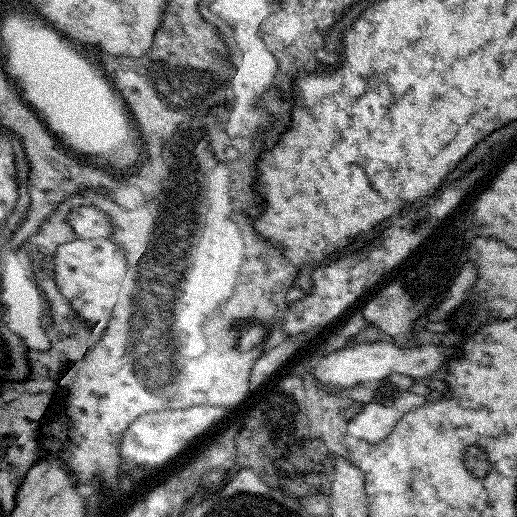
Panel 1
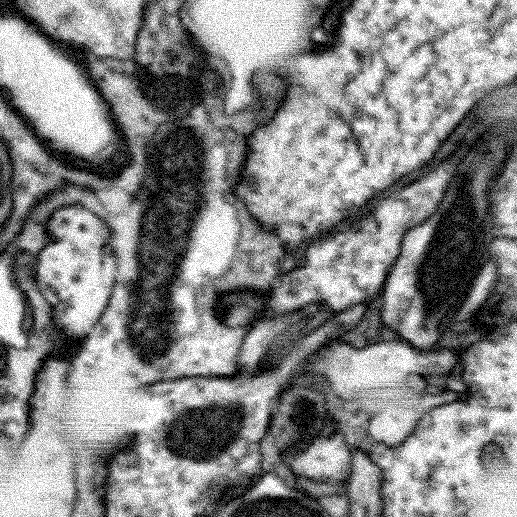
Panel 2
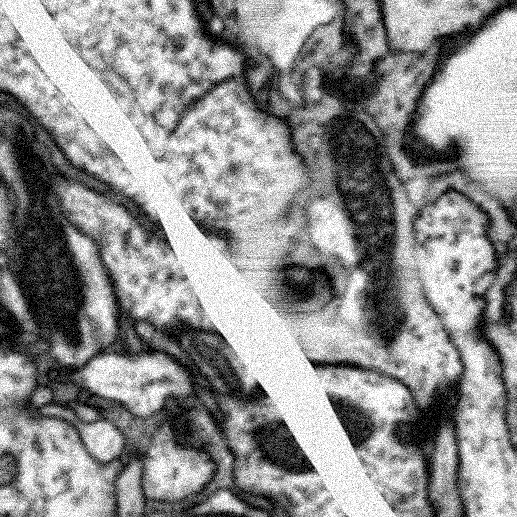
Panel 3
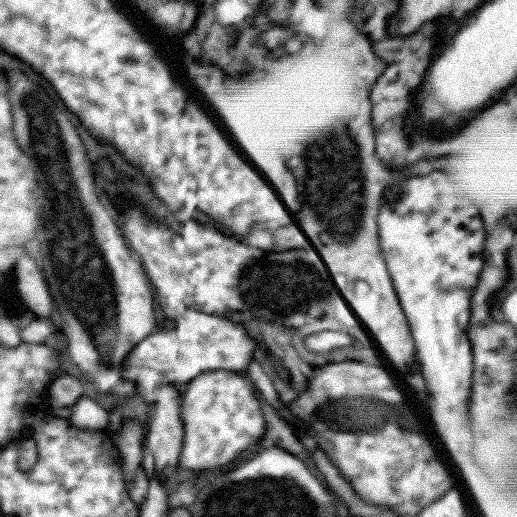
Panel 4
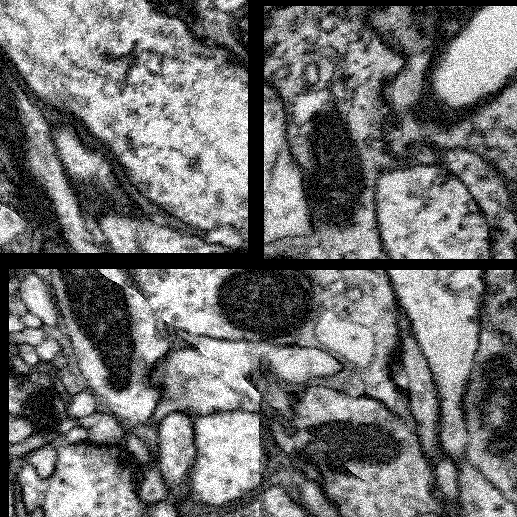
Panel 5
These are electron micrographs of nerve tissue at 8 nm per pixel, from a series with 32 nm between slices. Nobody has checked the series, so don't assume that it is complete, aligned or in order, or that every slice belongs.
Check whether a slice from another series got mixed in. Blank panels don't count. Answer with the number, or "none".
none

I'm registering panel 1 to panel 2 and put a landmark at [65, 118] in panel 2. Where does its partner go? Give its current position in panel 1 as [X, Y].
[78, 113]

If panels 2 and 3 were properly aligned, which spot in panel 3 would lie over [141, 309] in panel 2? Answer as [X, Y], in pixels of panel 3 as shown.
[393, 297]

